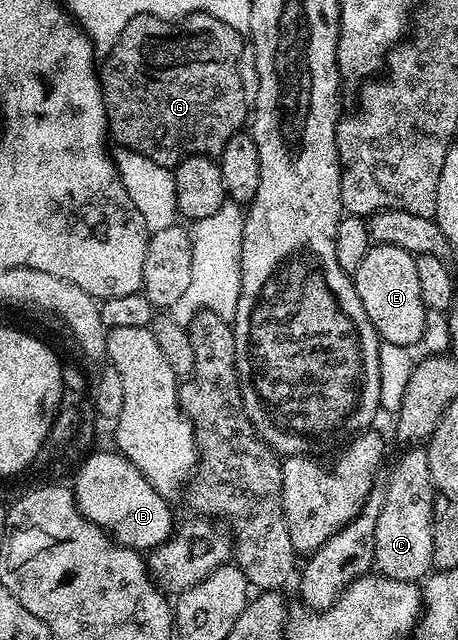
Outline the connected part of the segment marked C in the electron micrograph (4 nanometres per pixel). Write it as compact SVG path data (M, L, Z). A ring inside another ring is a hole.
M417 444L393 466L389 474L389 483L383 486L385 499L383 512L375 524L375 566L384 577L400 582L420 583L433 570L433 504L435 487L431 480L431 468L427 464L427 449Z

